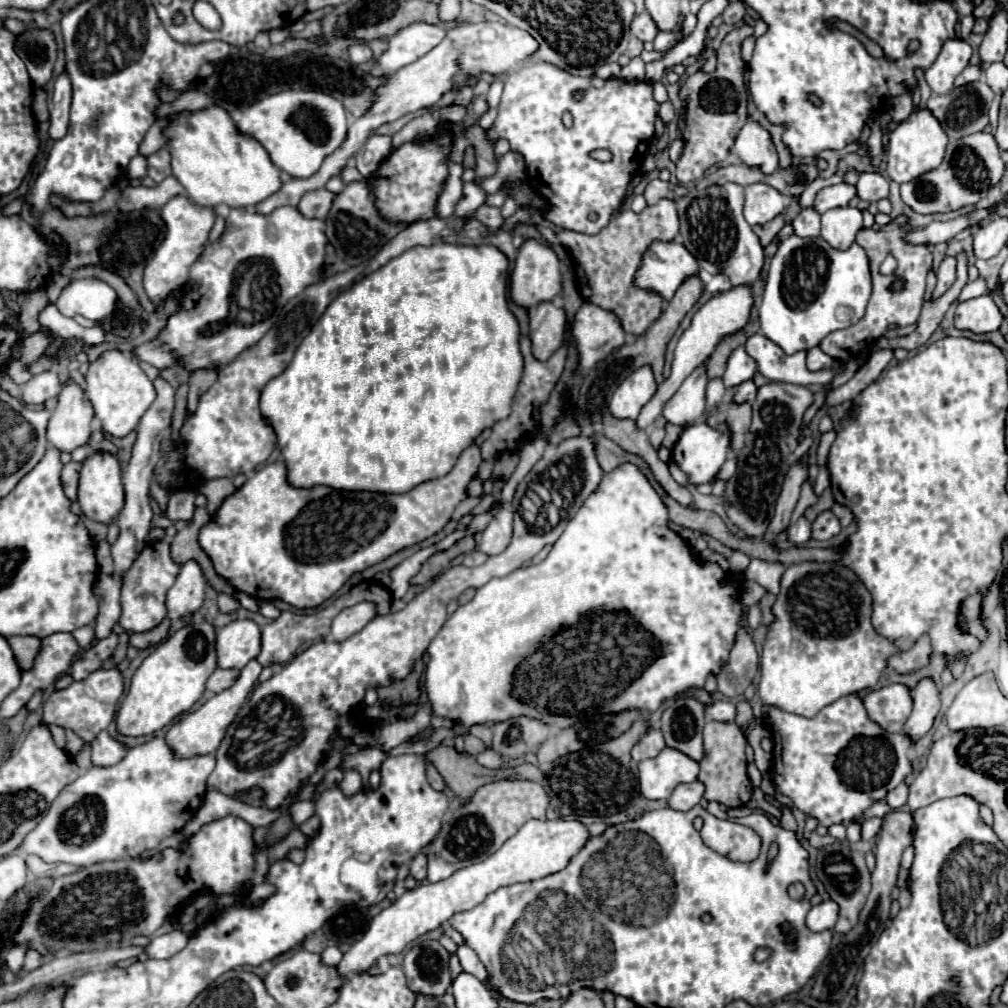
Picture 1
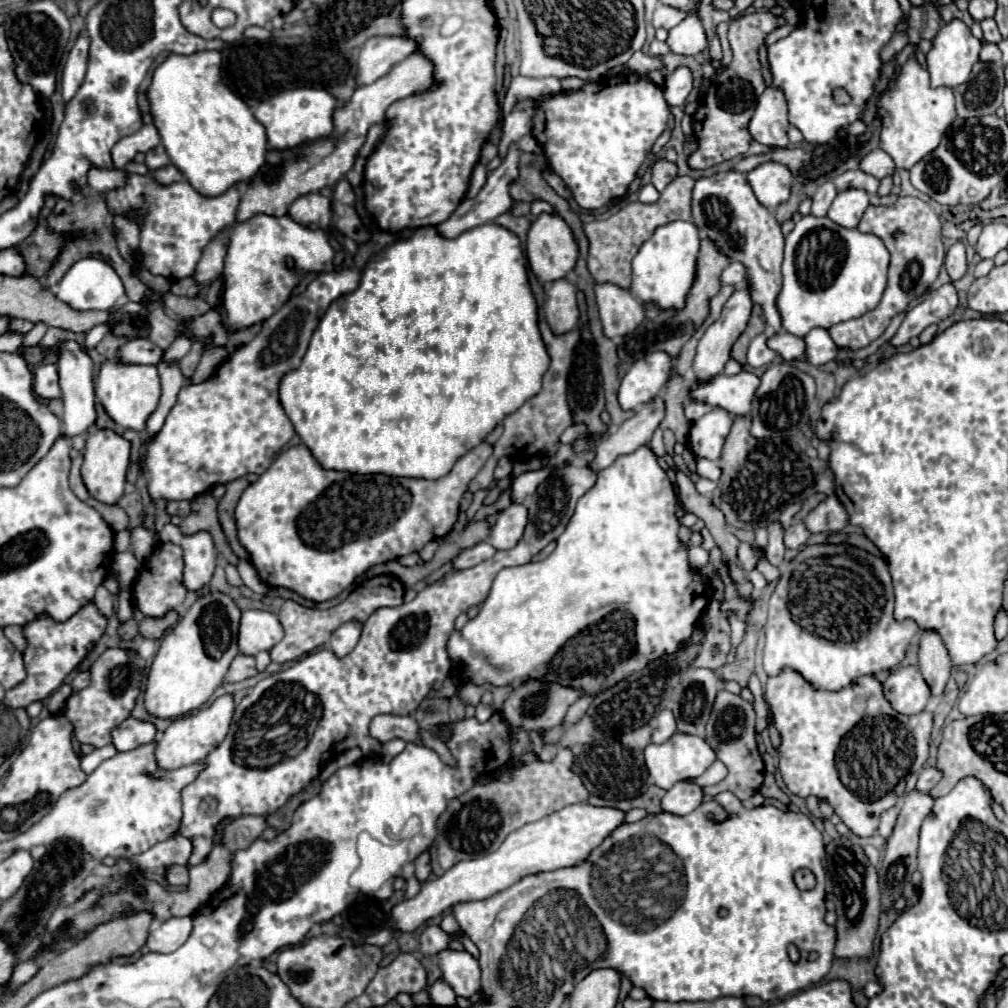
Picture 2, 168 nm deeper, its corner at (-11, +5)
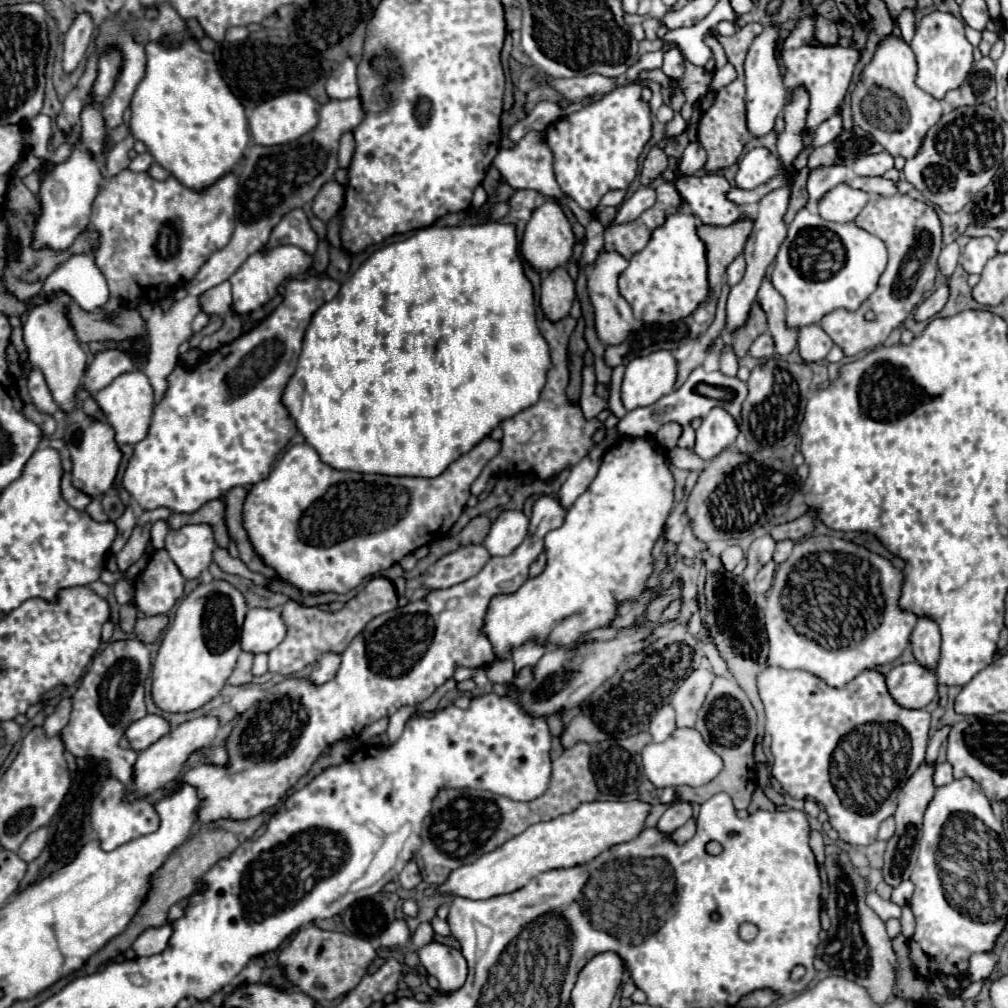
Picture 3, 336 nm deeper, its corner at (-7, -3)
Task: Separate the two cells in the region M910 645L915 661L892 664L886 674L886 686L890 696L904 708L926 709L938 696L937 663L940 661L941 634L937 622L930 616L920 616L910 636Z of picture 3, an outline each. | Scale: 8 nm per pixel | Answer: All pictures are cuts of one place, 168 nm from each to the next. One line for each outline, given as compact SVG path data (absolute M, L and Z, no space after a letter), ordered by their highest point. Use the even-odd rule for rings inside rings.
M920 616L910 636L915 661L921 667L936 671L940 661L941 634L937 622L930 616Z
M917 661L892 664L886 686L890 696L904 708L926 709L938 696L936 671L921 667Z

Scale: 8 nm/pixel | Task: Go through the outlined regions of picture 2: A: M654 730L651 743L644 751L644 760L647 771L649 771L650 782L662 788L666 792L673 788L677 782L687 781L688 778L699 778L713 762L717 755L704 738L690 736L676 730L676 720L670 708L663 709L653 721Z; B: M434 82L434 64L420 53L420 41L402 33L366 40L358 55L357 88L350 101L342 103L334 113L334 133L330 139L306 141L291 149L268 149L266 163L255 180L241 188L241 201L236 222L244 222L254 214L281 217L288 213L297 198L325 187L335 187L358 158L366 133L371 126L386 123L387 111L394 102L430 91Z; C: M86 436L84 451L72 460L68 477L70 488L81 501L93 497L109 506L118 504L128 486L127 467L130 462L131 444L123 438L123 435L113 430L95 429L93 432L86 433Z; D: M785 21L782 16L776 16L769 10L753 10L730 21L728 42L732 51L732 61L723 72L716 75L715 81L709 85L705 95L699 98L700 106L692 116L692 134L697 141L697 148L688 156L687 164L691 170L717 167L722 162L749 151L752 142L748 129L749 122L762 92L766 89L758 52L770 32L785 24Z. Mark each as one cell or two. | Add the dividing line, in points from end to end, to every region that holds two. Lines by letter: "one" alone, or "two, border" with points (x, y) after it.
A: two, border (678, 731), (663, 743), (651, 743)
B: two, border (419, 51), (417, 50), (402, 59), (384, 75), (360, 86)
C: two, border (82, 454), (83, 461), (80, 465), (80, 476), (90, 496)
D: one

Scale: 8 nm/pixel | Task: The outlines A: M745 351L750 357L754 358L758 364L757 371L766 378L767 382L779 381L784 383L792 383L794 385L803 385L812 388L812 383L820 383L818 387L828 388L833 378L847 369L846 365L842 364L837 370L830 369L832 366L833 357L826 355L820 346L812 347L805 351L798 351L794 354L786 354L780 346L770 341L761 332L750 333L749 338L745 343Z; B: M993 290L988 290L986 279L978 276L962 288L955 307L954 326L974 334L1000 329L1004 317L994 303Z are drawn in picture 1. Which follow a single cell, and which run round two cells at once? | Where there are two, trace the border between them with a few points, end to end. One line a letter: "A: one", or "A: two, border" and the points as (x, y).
A: two, border (805, 352), (805, 364), (810, 370), (829, 368)
B: two, border (987, 290), (978, 296), (957, 302)

